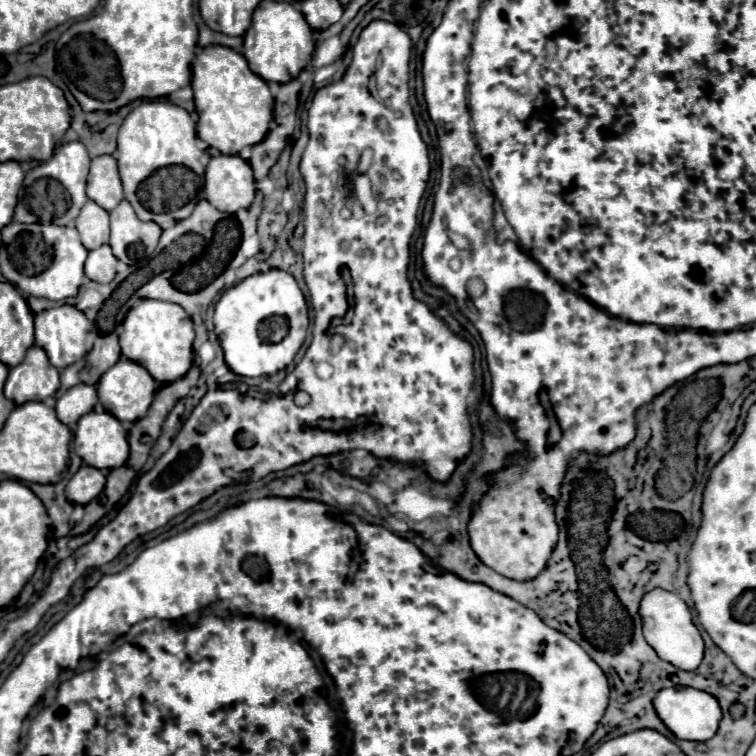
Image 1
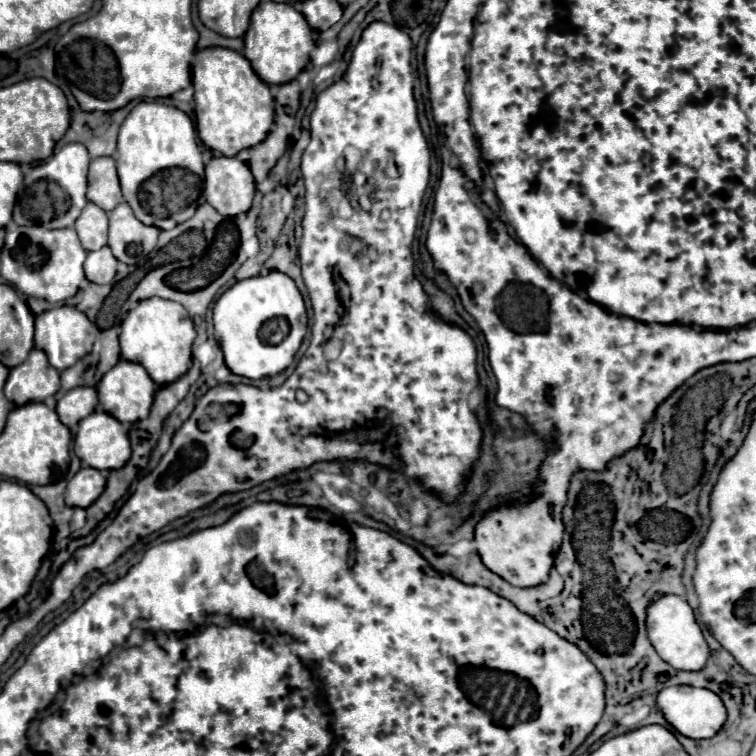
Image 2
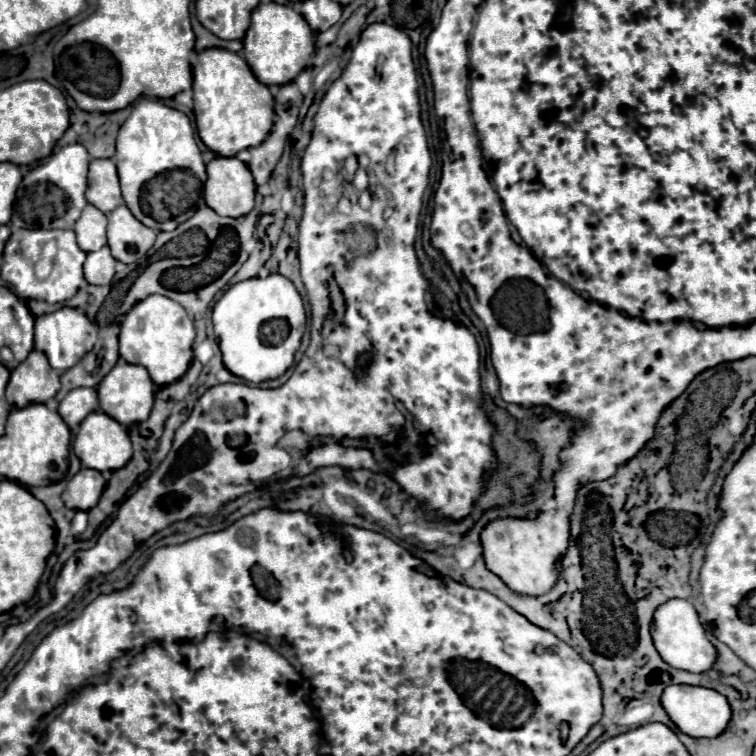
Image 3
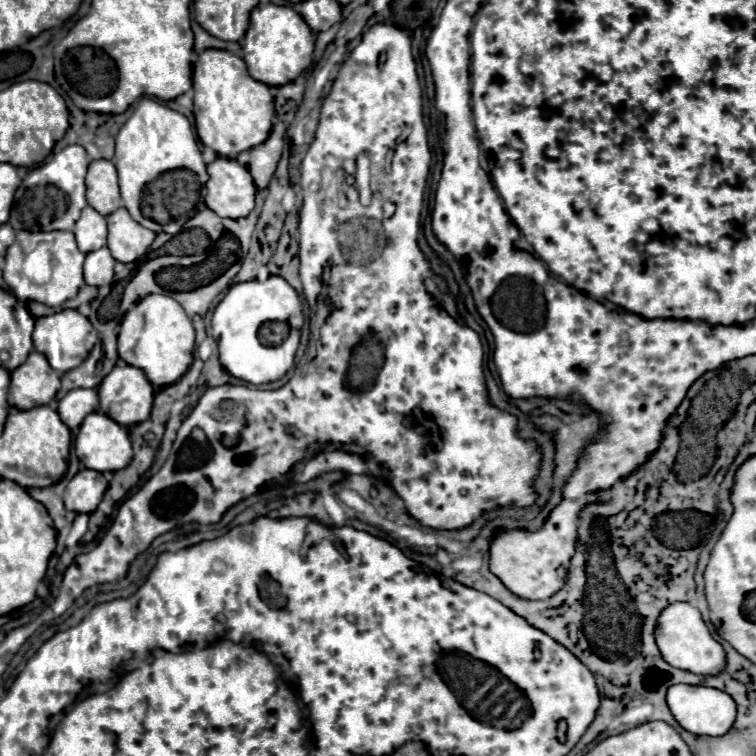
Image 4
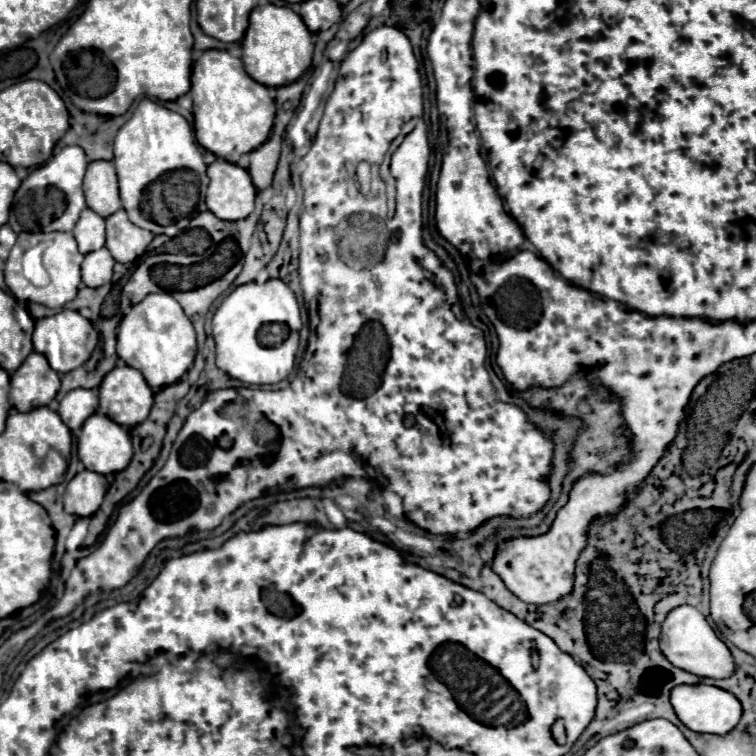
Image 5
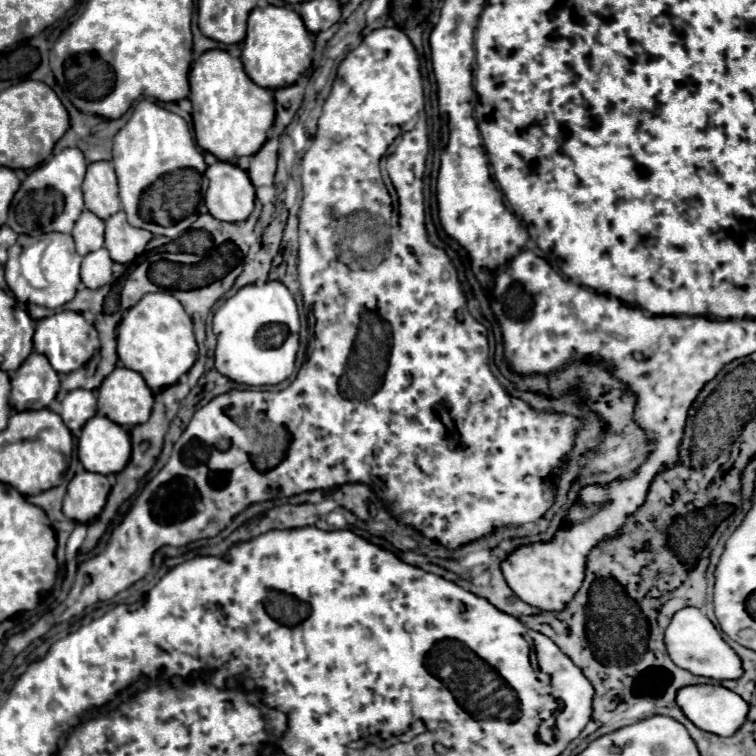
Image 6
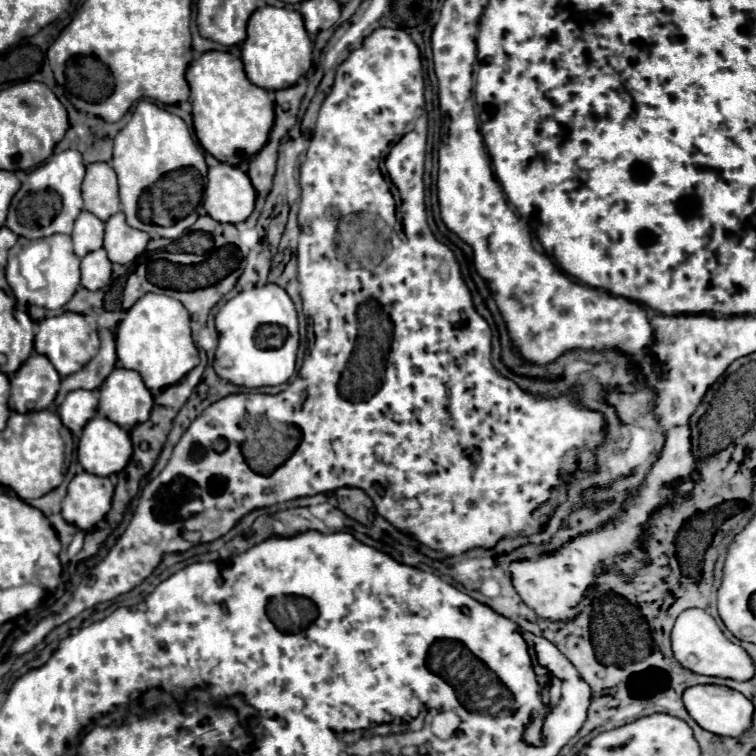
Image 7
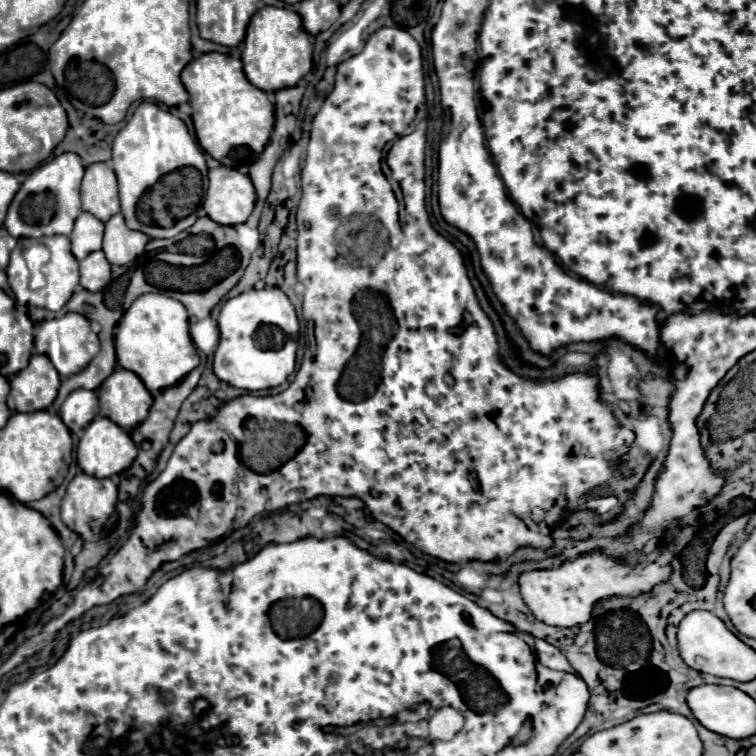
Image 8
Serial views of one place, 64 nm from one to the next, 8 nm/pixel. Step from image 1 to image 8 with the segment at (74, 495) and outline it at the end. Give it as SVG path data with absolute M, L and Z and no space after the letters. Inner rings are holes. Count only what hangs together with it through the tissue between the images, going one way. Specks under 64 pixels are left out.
M78 474L68 484L66 496L60 506L60 520L68 530L76 532L84 542L98 542L104 536L100 526L116 520L116 500L118 500L118 486L110 478L98 480L86 474Z

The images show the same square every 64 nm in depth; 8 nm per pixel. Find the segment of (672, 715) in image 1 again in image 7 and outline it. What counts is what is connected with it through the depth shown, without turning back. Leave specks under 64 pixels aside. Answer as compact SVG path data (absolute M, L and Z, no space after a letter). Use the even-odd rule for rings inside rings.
M706 684L706 686L692 686L684 692L684 706L690 712L690 716L708 732L718 734L718 736L742 736L750 726L752 726L752 702L728 688L728 686L716 686L716 684Z

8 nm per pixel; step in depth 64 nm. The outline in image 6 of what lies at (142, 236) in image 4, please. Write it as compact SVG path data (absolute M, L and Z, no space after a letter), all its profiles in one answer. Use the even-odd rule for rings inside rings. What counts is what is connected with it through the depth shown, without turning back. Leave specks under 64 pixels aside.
M116 212L106 220L106 242L110 258L118 264L130 264L146 251L152 234L128 224L124 212Z

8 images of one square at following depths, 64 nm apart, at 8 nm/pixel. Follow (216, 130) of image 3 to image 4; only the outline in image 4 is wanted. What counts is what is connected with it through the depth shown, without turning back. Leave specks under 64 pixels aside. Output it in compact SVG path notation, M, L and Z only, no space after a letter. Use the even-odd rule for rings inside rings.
M204 50L194 64L192 82L194 126L204 146L210 146L218 156L234 160L240 152L268 138L276 115L271 88L248 76L240 56L226 50Z

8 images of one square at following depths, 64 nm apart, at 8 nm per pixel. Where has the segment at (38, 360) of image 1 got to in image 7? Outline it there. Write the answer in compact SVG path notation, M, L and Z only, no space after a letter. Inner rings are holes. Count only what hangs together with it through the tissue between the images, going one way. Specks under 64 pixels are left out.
M32 354L20 370L10 376L10 398L16 412L44 410L60 388L60 374L42 354Z

